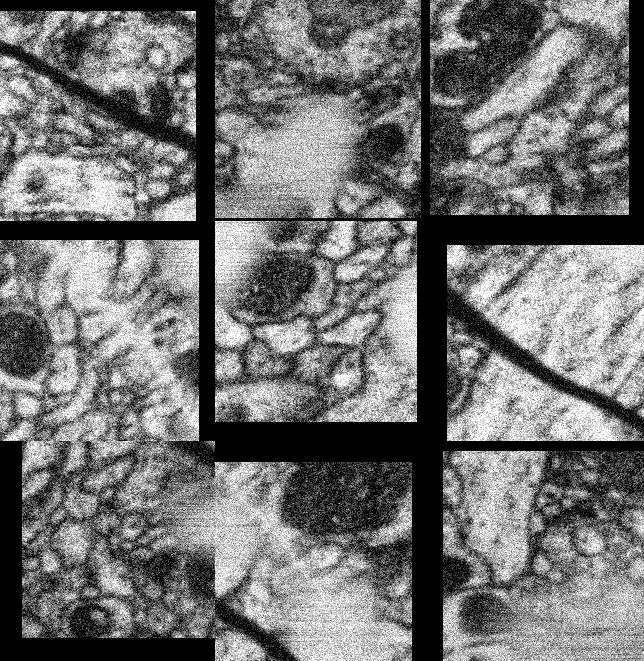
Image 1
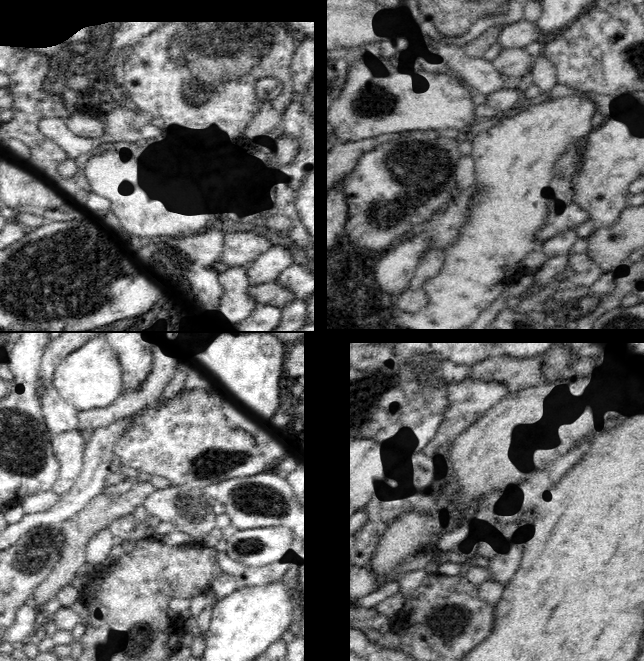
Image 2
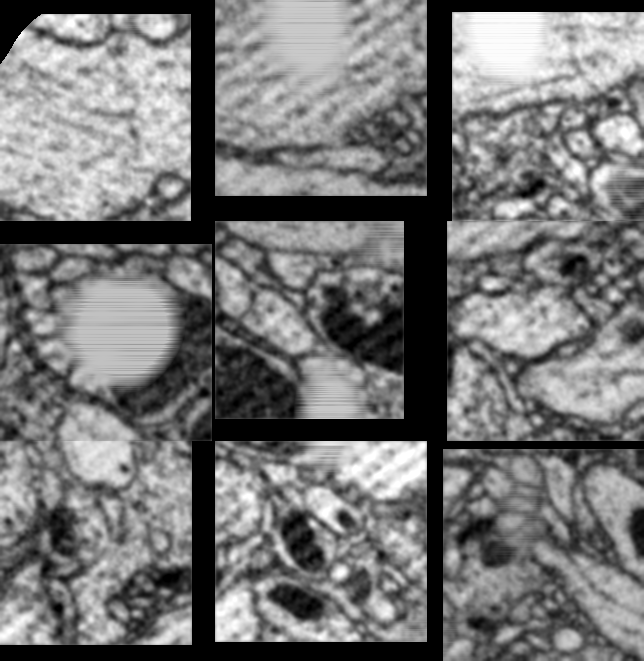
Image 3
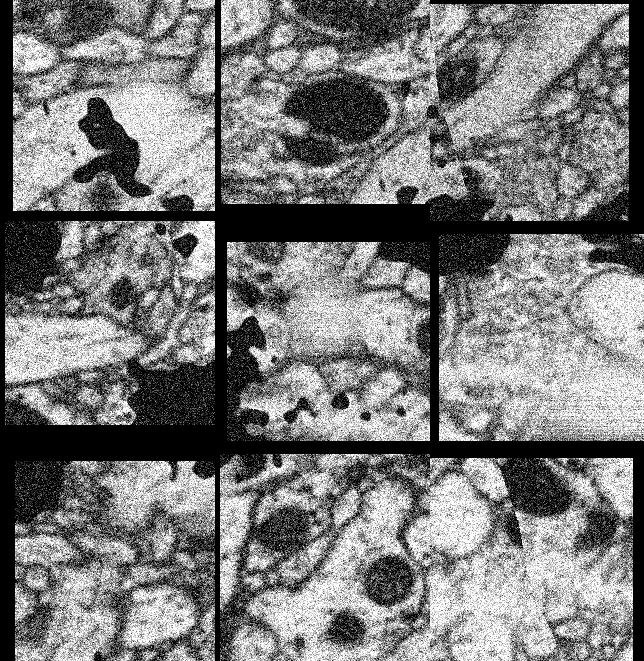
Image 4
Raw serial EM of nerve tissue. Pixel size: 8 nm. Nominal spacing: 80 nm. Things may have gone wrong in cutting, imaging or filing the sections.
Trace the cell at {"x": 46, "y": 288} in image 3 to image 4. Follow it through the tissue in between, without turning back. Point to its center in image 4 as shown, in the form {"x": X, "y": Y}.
{"x": 409, "y": 405}

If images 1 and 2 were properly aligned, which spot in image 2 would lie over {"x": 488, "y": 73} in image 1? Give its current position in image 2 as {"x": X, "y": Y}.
{"x": 411, "y": 218}

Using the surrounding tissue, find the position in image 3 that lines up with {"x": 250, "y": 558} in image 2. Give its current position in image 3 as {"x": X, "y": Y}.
{"x": 355, "y": 509}

